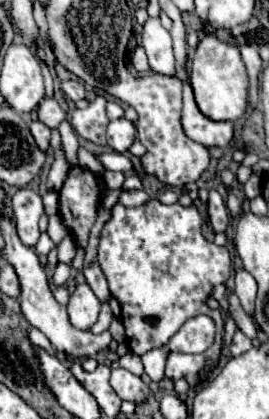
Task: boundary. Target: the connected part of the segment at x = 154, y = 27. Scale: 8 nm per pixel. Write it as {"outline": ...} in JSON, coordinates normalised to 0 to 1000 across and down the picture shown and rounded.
{"outline":[[[554,43],[532,62],[524,110],[546,124],[554,158],[576,177],[651,181],[651,134],[636,110],[636,81],[591,53],[591,43]]]}

